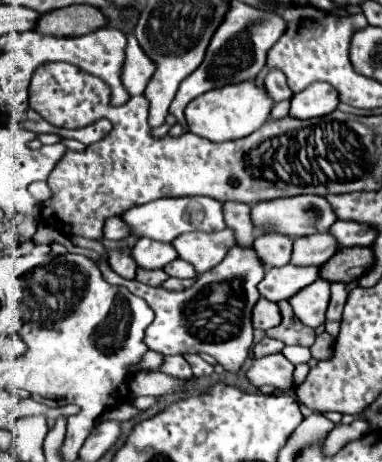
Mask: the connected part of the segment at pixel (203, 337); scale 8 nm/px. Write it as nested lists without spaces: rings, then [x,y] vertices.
[[[232,247],[232,251],[214,269],[200,273],[192,287],[184,291],[166,291],[162,287],[150,287],[136,279],[128,281],[116,275],[108,263],[98,263],[102,275],[112,285],[124,285],[130,293],[142,297],[154,311],[154,321],[146,327],[144,343],[148,349],[162,355],[186,355],[208,353],[228,373],[238,373],[246,363],[252,343],[252,307],[260,299],[258,283],[264,279],[264,267],[260,267],[254,249]]]

